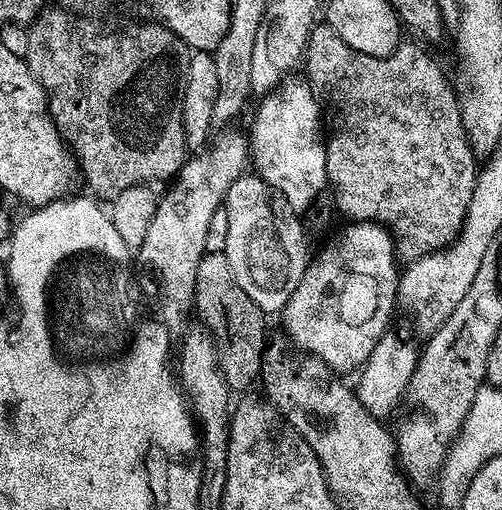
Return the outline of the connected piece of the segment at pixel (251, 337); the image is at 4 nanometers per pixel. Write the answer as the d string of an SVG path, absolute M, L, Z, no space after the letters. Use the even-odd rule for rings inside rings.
M207 252L199 260L199 272L195 272L195 314L202 318L198 319L213 338L219 368L230 391L248 391L252 387L249 385L256 383L261 376L261 358L267 345L266 315L251 300L251 296L239 288L235 272L231 272L231 264L223 252Z

